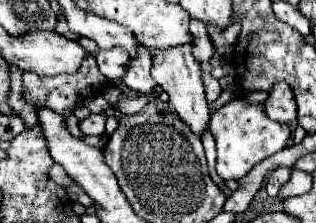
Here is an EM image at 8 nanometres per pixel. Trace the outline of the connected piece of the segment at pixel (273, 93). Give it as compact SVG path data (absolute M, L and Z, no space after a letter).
M274 83L274 87L268 93L268 99L264 101L264 111L270 119L286 125L292 125L296 121L296 103L288 83Z

